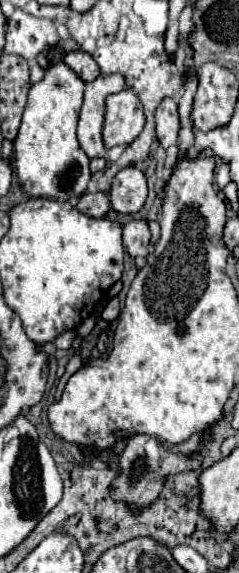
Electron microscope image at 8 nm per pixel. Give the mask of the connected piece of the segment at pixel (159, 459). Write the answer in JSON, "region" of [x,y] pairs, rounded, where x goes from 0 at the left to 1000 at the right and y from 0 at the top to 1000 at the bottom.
{"region":[[[565,757],[531,768],[531,782],[515,785],[498,810],[506,810],[498,834],[464,848],[473,869],[531,876],[548,887],[598,887],[598,883],[623,883],[632,876],[649,876],[649,869],[665,866],[665,859],[682,852],[682,838],[699,831],[841,817],[849,792],[799,792],[799,796],[791,792],[724,792],[715,785],[674,782],[674,775],[657,771],[649,761]]]}

